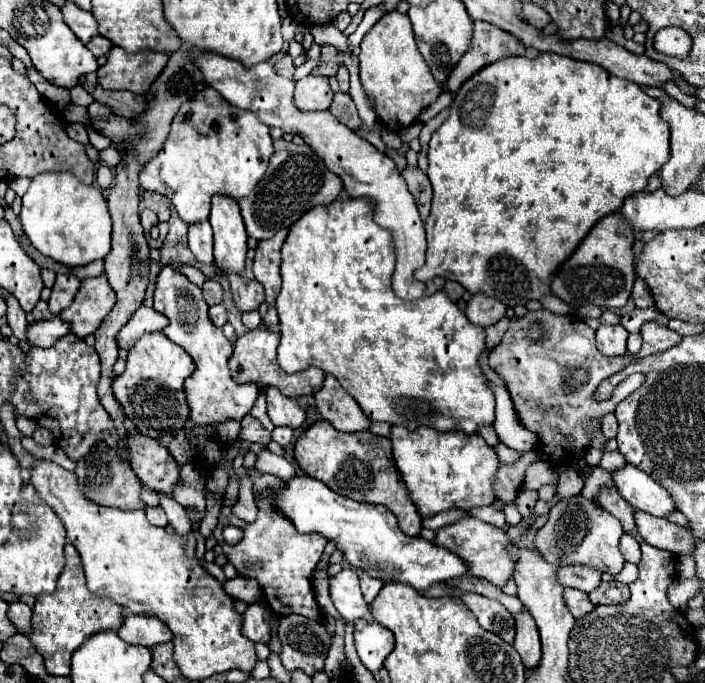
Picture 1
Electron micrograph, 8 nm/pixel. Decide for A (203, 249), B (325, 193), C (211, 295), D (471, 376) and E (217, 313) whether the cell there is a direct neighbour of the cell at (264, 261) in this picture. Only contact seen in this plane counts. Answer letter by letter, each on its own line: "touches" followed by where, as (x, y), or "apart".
A: apart
B: touches (274, 234)
C: apart
D: touches (280, 279)
E: apart

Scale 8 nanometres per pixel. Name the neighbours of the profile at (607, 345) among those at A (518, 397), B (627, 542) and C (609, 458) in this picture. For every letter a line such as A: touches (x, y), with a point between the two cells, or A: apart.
A: touches (602, 352)
B: apart
C: apart

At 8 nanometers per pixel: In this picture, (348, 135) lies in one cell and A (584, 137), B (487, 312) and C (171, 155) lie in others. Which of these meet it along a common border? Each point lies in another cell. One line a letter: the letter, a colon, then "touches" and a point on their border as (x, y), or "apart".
A: touches (424, 256)
B: apart
C: touches (238, 106)

